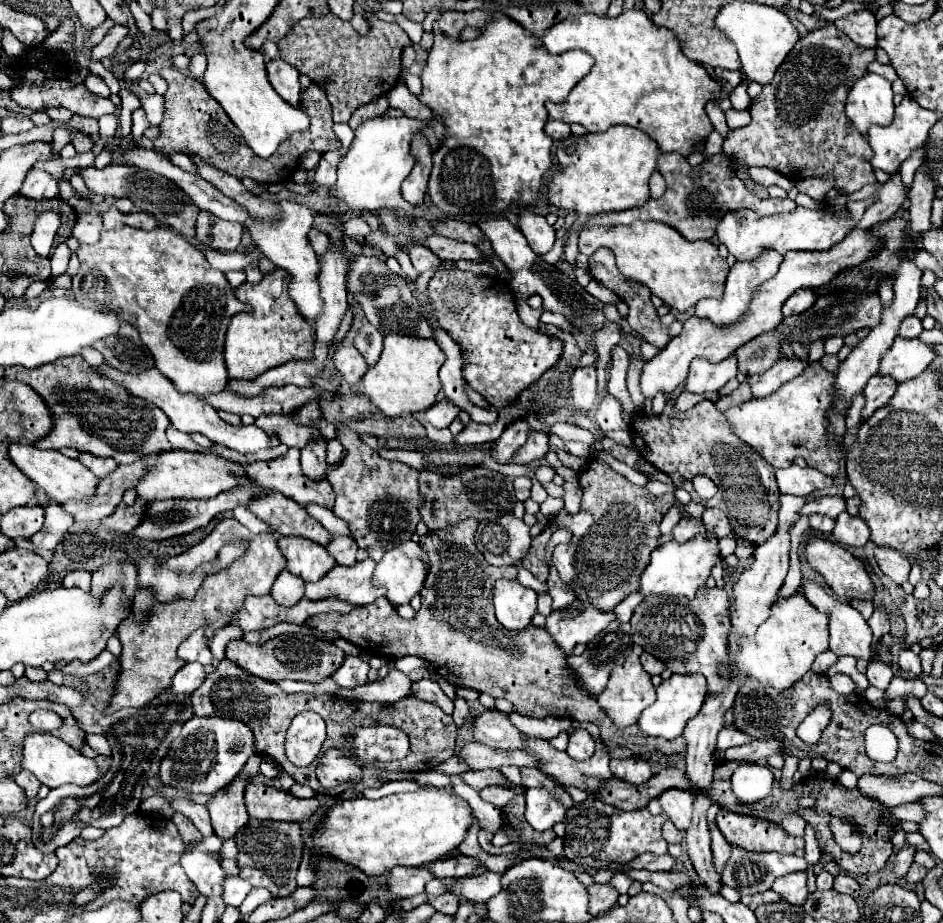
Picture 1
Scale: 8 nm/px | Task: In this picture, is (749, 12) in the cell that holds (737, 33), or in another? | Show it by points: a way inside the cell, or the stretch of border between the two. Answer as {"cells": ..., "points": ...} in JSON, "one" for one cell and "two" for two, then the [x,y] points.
{"cells":"one","points":[[745,23]]}

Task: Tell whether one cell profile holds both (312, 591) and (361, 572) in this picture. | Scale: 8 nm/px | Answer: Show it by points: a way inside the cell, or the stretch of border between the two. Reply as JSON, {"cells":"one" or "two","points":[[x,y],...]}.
{"cells":"one","points":[[339,584]]}

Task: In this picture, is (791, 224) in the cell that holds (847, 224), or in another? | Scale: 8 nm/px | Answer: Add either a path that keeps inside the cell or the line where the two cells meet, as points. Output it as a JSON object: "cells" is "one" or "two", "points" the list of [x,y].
{"cells":"one","points":[[819,225]]}

